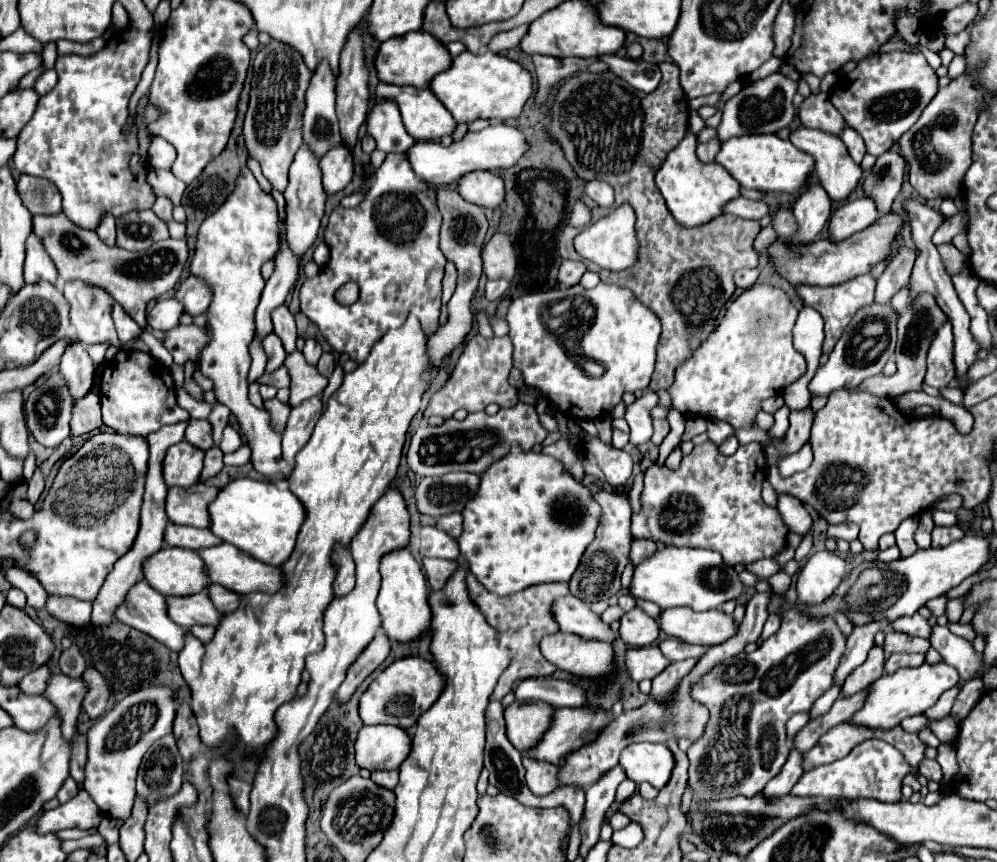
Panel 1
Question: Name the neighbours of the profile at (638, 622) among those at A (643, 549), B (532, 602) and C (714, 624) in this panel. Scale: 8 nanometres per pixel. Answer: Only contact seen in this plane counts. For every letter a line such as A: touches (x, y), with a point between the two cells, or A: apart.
A: apart
B: apart
C: touches (659, 626)

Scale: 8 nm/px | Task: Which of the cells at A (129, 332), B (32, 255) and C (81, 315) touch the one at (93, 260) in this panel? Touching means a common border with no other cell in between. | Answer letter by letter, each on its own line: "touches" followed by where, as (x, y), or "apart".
A: touches (126, 312)
B: touches (48, 254)
C: touches (91, 285)

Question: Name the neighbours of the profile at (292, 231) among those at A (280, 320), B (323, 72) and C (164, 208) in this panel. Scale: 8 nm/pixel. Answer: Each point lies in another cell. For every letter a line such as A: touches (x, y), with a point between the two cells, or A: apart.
A: apart
B: touches (311, 149)
C: apart

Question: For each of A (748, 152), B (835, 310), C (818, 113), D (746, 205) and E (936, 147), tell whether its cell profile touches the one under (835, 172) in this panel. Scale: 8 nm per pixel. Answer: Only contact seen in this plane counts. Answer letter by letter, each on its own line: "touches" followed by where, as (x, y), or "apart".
A: touches (805, 152)
B: apart
C: touches (820, 129)
D: apart
E: apart

